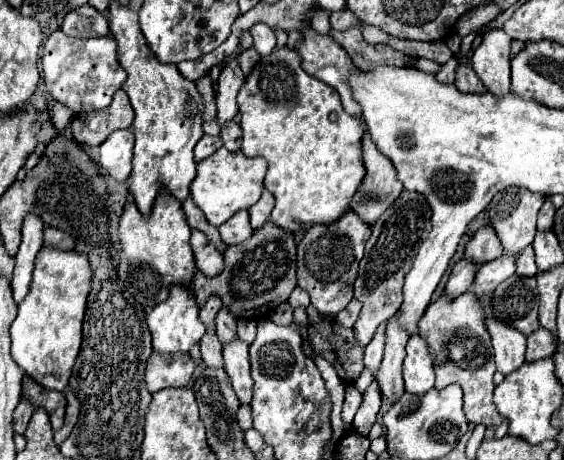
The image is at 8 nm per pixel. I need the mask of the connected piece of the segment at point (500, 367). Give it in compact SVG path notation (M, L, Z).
M486 306L486 328L492 336L492 346L494 346L494 358L496 358L496 370L502 372L504 376L518 370L518 366L524 364L524 354L526 354L526 336L520 334L518 330L504 326L498 322L490 306Z

